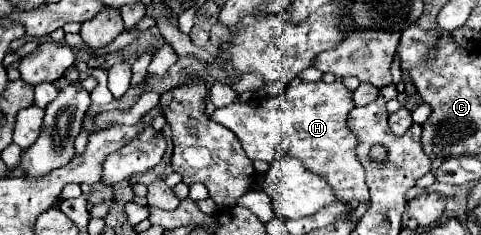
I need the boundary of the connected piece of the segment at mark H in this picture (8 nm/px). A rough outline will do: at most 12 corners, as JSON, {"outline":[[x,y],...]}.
{"outline":[[341,81],[219,107],[251,161],[299,157],[341,203],[369,197]]}

